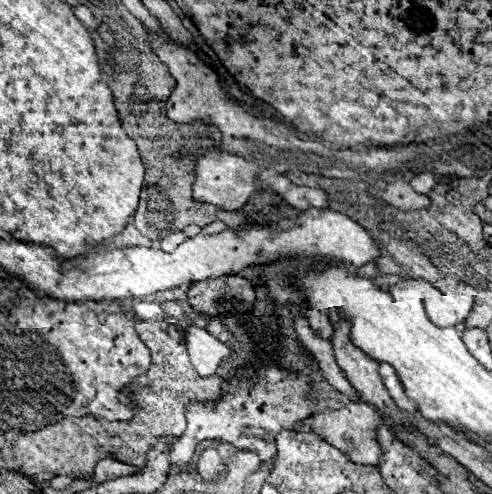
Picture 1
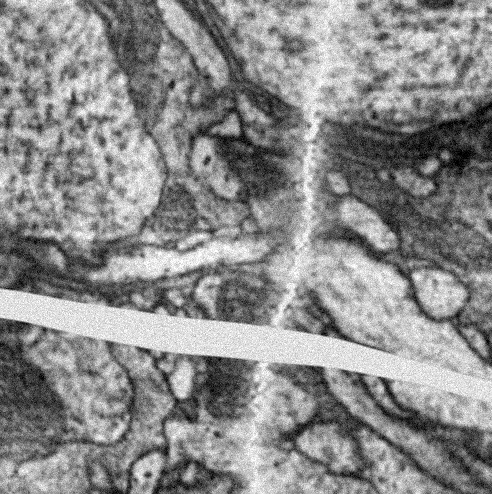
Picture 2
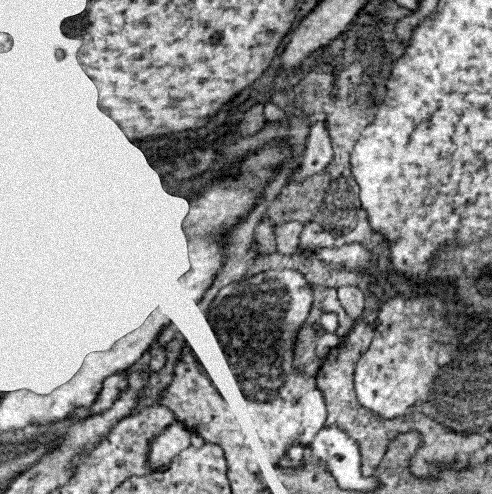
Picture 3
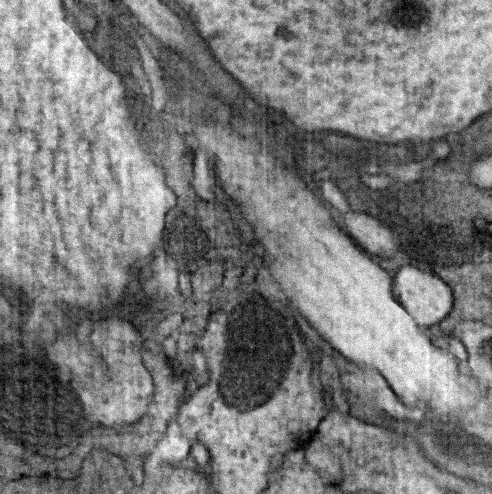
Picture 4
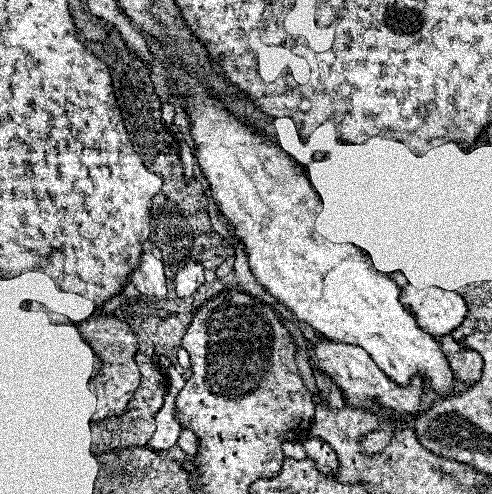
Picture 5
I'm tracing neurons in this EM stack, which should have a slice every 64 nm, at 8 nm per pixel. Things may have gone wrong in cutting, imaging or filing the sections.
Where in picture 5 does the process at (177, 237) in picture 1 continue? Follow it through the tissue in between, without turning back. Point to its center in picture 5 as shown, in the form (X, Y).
(191, 278)

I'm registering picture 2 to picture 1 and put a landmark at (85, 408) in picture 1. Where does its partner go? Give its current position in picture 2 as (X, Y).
(72, 432)

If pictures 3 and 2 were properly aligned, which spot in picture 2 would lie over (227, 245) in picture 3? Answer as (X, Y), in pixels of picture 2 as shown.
(277, 248)

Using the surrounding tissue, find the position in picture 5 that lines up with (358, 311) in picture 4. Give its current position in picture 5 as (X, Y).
(338, 293)

